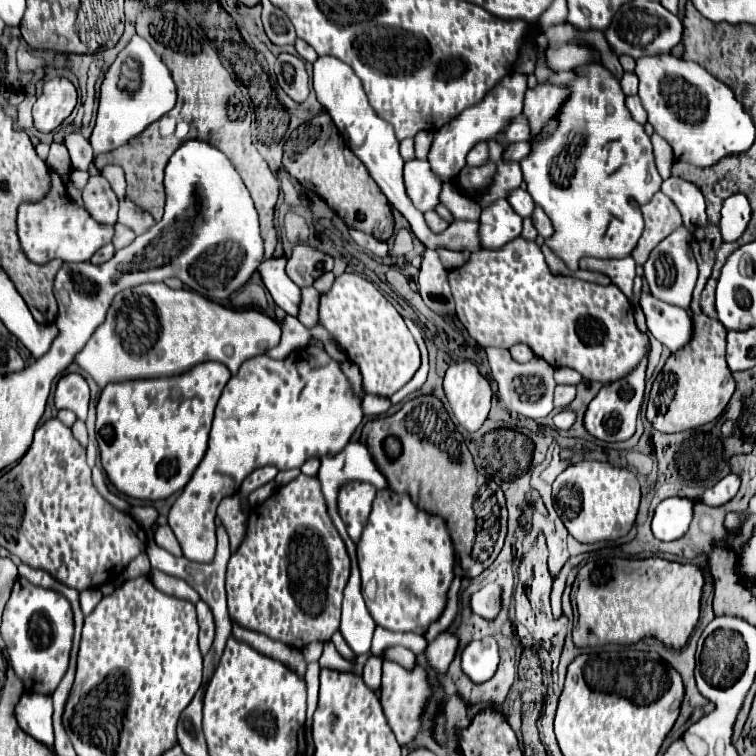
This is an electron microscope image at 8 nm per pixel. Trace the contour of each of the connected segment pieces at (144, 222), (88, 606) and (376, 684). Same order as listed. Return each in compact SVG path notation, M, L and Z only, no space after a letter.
M122 199L122 201L120 201L118 223L130 227L136 235L142 235L142 233L148 231L156 221L154 221L154 217L152 217L148 211L136 207L130 199Z
M84 589L84 591L80 593L80 607L82 607L84 617L94 611L94 607L98 605L100 599L102 599L102 593L100 593L98 589Z
M370 655L366 665L364 665L362 677L364 677L364 683L374 691L380 689L380 669L382 669L382 659L376 657L376 655Z

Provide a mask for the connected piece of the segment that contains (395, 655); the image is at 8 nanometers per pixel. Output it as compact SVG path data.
M400 645L386 649L386 651L384 651L384 659L396 661L396 663L400 663L400 665L406 667L406 669L412 669L412 665L416 663L416 655L410 653L406 647L400 647Z

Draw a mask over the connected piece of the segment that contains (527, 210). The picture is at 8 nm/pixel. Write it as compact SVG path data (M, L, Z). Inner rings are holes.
M514 189L508 193L508 203L510 207L520 215L520 217L530 217L532 215L532 209L534 209L534 201L530 197L528 191L524 189Z

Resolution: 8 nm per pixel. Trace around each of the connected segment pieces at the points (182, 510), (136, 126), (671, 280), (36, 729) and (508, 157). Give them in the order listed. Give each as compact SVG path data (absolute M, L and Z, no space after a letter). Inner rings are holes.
M316 345L304 347L304 353L294 351L282 361L276 361L268 355L260 355L244 361L240 373L228 381L216 405L208 451L168 513L168 525L174 531L184 551L184 557L196 563L212 561L216 553L216 527L214 527L216 507L224 497L238 493L242 481L254 469L274 465L276 469L284 471L284 469L302 467L304 461L312 457L336 455L340 453L340 449L346 447L354 429L362 423L362 417L364 417L362 397L354 393L352 383L342 373L338 361L334 361L322 347Z
M138 35L132 37L132 41L126 45L126 49L116 57L112 67L106 73L106 79L102 83L100 91L100 107L98 107L98 117L96 117L96 127L92 131L90 143L94 147L94 153L104 153L104 151L114 151L120 145L128 143L132 137L142 133L150 123L158 121L162 115L166 115L176 103L176 87L172 81L172 75L168 67L162 63L162 59L140 39ZM132 57L140 63L140 73L142 73L142 83L138 91L130 93L128 89L120 89L120 69L124 61Z
M678 227L672 235L668 235L664 241L660 241L660 245L650 253L648 261L644 263L644 277L646 277L646 281L650 285L650 293L654 297L658 297L670 305L678 305L682 309L690 307L698 269L696 269L696 261L694 261L692 249L690 249L686 227Z
M30 693L30 697L20 697L18 705L16 705L16 719L18 725L32 735L36 741L48 745L50 749L54 749L52 745L52 697L48 695L40 695L40 693Z
M508 143L504 145L504 161L520 161L524 155L530 153L530 145L528 143Z

